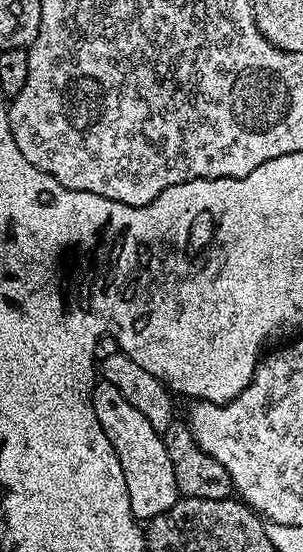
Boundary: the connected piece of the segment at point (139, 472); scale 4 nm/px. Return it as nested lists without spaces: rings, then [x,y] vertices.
[[[103,381],[97,382],[92,388],[92,404],[94,413],[98,417],[98,425],[102,425],[102,433],[106,433],[106,437],[110,437],[110,445],[114,445],[114,453],[118,453],[122,473],[126,473],[126,485],[130,489],[132,512],[136,514],[137,519],[147,521],[156,517],[158,513],[168,511],[170,505],[174,505],[177,499],[181,498],[181,494],[176,488],[174,465],[170,465],[170,453],[166,453],[166,445],[161,432],[156,431],[154,425],[150,425],[150,421],[146,421],[146,417],[142,417],[141,411],[134,409],[134,405],[130,405],[130,401],[126,401],[126,397],[122,397],[122,393],[118,393],[118,389],[114,389],[114,385]]]

